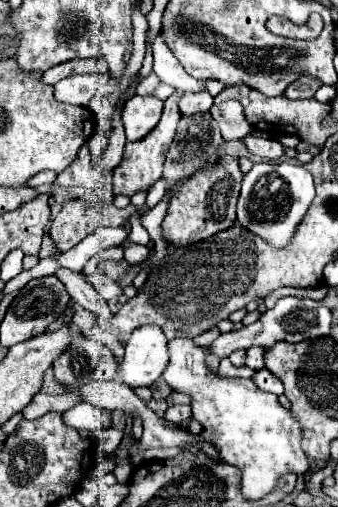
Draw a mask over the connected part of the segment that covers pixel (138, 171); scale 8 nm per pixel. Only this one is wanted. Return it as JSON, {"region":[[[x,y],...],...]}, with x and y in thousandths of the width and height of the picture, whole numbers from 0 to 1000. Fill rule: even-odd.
{"region":[[[521,181],[509,185],[491,201],[485,201],[485,221],[479,221],[479,233],[467,241],[467,249],[432,268],[420,272],[420,280],[373,280],[373,296],[367,296],[367,312],[361,320],[337,331],[337,355],[331,355],[331,383],[349,387],[349,383],[367,383],[367,387],[396,387],[402,379],[438,379],[456,359],[467,359],[479,351],[479,323],[485,323],[485,312],[491,312],[491,300],[497,300],[497,288],[521,264],[521,245],[533,237],[533,225],[527,225],[527,193],[538,189],[544,181]]]}

